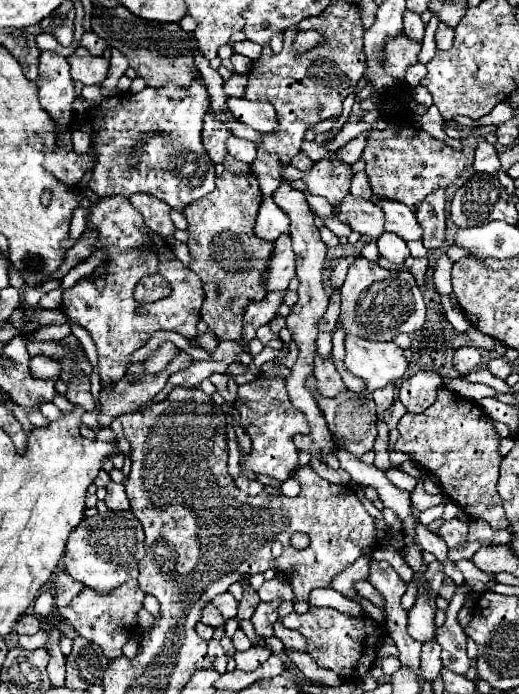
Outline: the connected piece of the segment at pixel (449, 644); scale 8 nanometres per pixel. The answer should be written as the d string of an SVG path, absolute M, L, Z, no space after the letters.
M460 586L450 600L450 606L446 610L446 622L436 630L436 640L442 646L442 662L444 668L456 672L456 674L466 674L470 668L470 658L466 656L466 634L460 628L456 616L462 608L462 602L468 594L468 586Z

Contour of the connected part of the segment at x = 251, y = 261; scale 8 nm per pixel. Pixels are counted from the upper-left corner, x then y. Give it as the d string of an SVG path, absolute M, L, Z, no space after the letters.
M224 172L216 176L214 192L192 202L192 206L184 210L190 232L190 270L194 270L204 284L204 304L200 308L200 316L220 340L240 340L242 316L248 302L266 296L262 278L268 272L274 242L254 234L261 201L262 193L254 174L236 176Z

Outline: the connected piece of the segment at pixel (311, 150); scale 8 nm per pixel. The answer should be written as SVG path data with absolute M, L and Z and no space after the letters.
M304 140L301 150L305 151L313 162L317 162L324 158L331 158L331 153L325 151L325 146L315 141Z

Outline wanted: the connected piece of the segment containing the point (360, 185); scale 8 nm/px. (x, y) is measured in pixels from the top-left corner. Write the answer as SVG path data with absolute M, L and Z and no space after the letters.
M364 172L354 174L350 192L352 192L352 196L354 196L354 198L364 198L364 200L368 200L368 198L372 196L372 190L370 190L370 186L368 186L368 178L366 178L366 174L364 174Z

